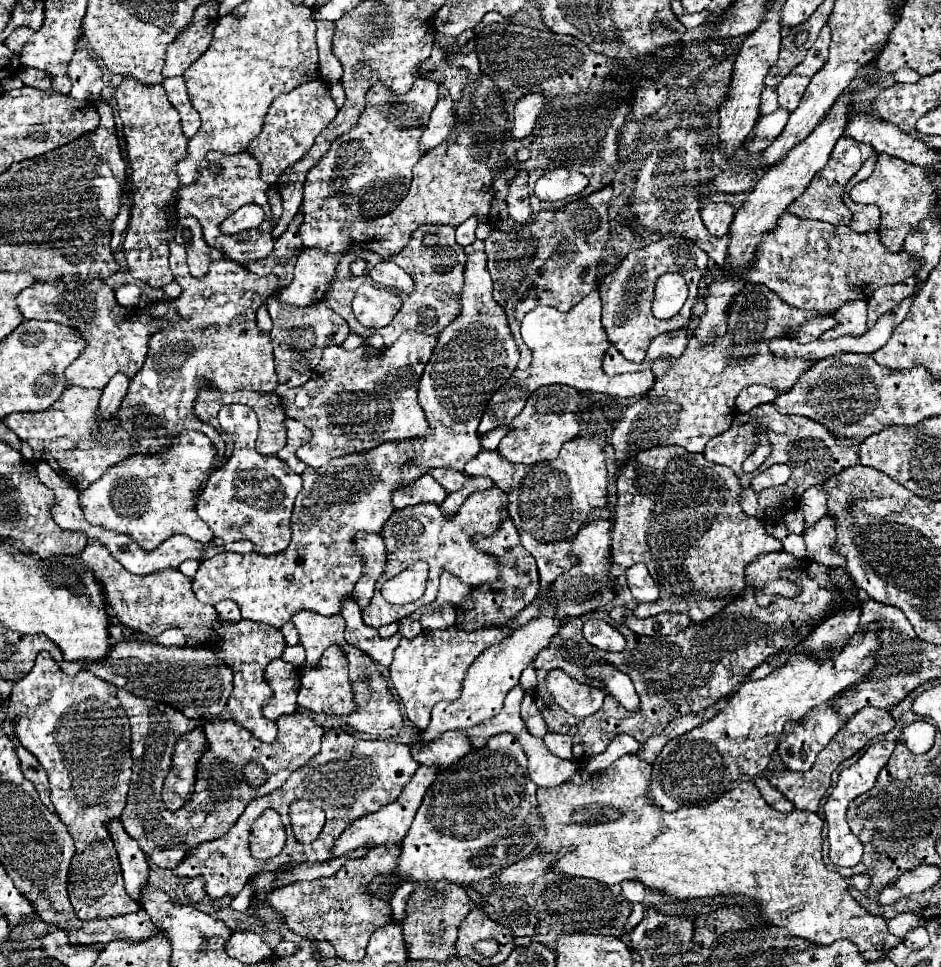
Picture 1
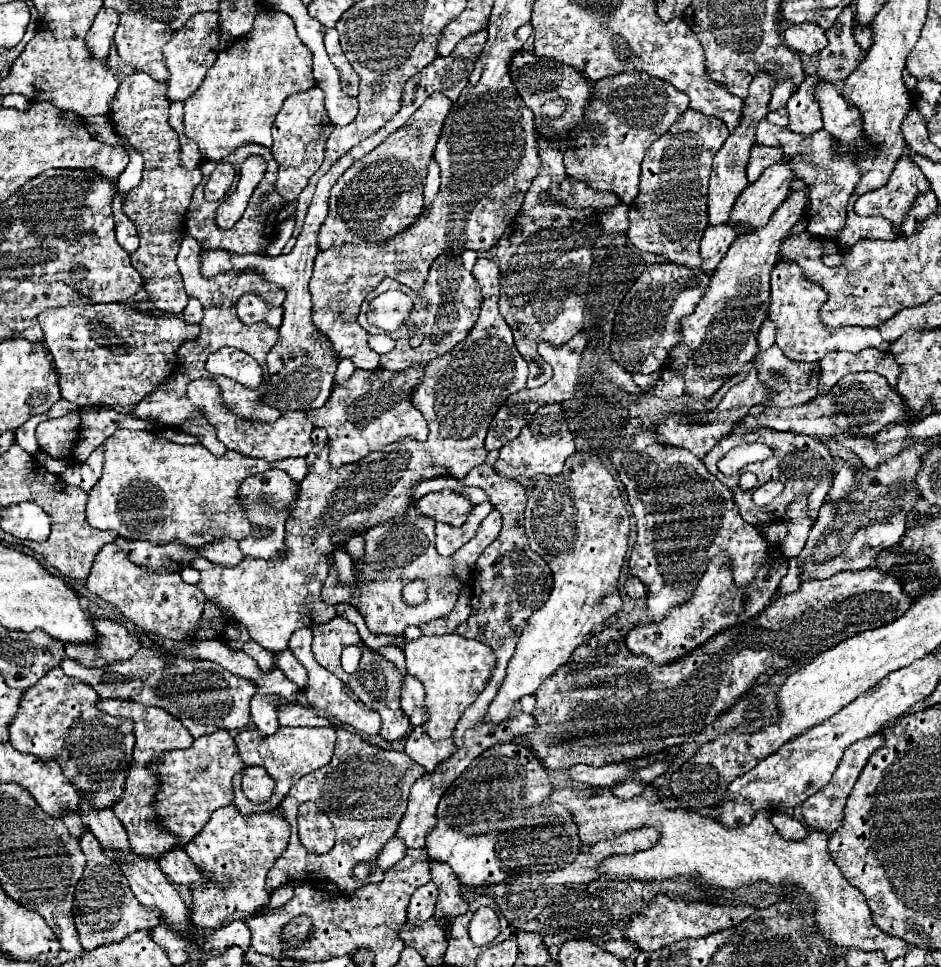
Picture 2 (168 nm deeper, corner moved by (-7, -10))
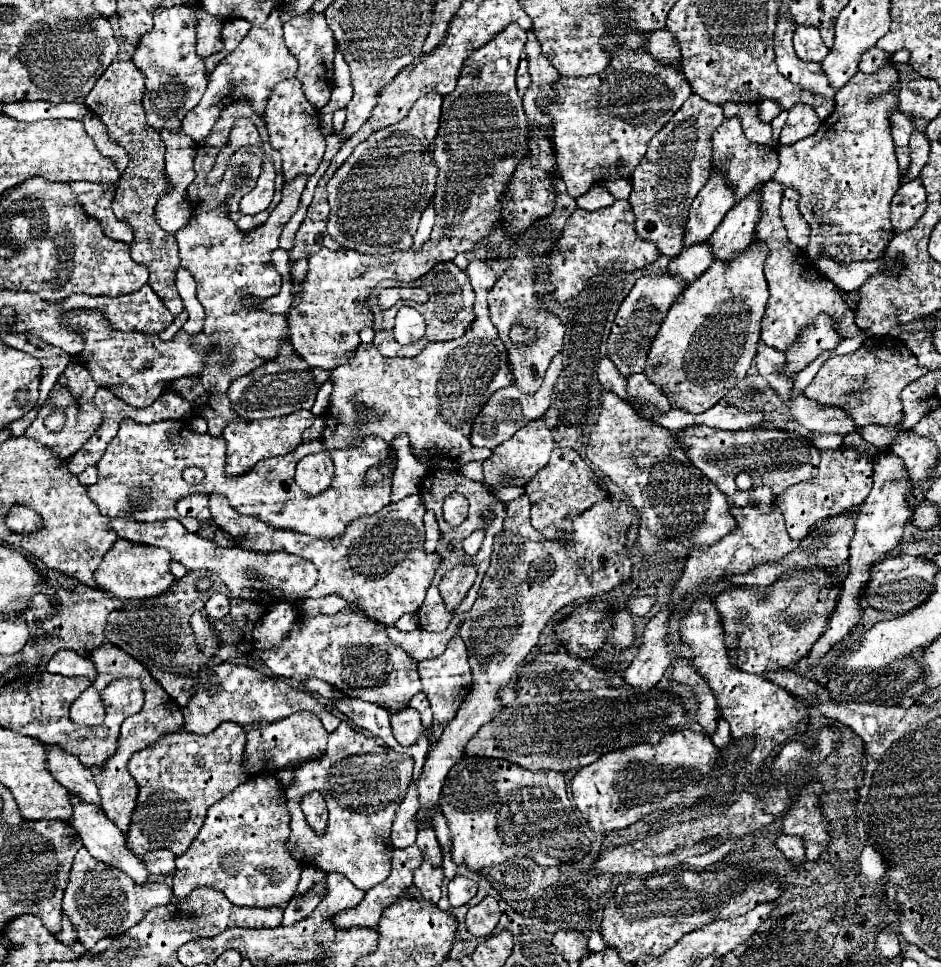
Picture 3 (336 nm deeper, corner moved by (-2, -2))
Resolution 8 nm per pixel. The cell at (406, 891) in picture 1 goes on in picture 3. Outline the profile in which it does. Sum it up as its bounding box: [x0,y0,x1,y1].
[415,862,443,902]

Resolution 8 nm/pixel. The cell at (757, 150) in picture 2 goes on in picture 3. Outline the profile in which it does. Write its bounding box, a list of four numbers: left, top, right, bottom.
[711,116,779,202]

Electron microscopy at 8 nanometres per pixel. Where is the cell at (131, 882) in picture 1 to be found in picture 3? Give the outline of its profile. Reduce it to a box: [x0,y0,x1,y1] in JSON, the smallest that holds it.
[45,746,101,804]

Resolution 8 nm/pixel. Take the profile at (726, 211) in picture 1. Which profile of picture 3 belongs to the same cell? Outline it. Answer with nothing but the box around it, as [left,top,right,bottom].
[667,244,713,284]

